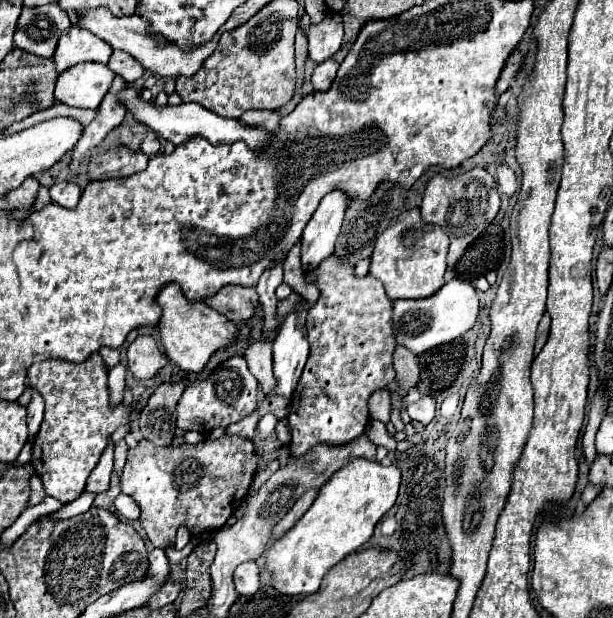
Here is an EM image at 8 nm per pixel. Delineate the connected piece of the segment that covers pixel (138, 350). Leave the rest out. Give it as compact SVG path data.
M137 337L127 349L127 366L135 379L151 379L171 361L163 351L159 351L153 337Z

